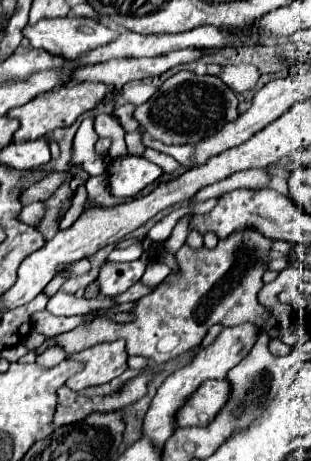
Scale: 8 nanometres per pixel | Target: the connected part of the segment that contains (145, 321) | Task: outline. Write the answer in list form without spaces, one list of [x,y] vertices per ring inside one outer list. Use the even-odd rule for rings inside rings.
[[[240,228],[232,232],[230,236],[222,238],[216,248],[192,248],[184,244],[176,254],[178,272],[172,270],[170,276],[158,284],[148,296],[142,296],[134,302],[130,314],[134,316],[132,322],[118,324],[106,316],[98,316],[88,324],[80,324],[70,332],[64,332],[52,340],[46,340],[44,346],[38,348],[42,352],[50,344],[62,344],[66,354],[82,352],[94,344],[100,342],[114,342],[118,338],[126,340],[126,352],[128,354],[140,354],[146,358],[154,358],[154,362],[162,364],[168,362],[192,348],[196,348],[202,338],[206,336],[206,330],[212,324],[218,324],[216,318],[246,318],[254,316],[254,310],[258,310],[258,292],[262,290],[262,274],[268,268],[270,252],[272,252],[272,238],[262,236],[254,228]],[[162,334],[176,334],[180,338],[178,346],[162,354],[158,352],[158,340]]]

